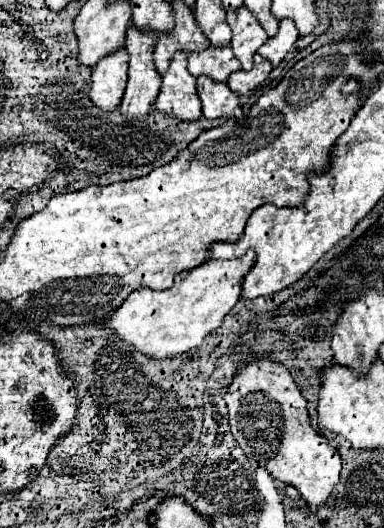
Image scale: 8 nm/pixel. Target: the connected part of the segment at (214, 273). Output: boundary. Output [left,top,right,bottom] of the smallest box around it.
[108,250,256,360]

